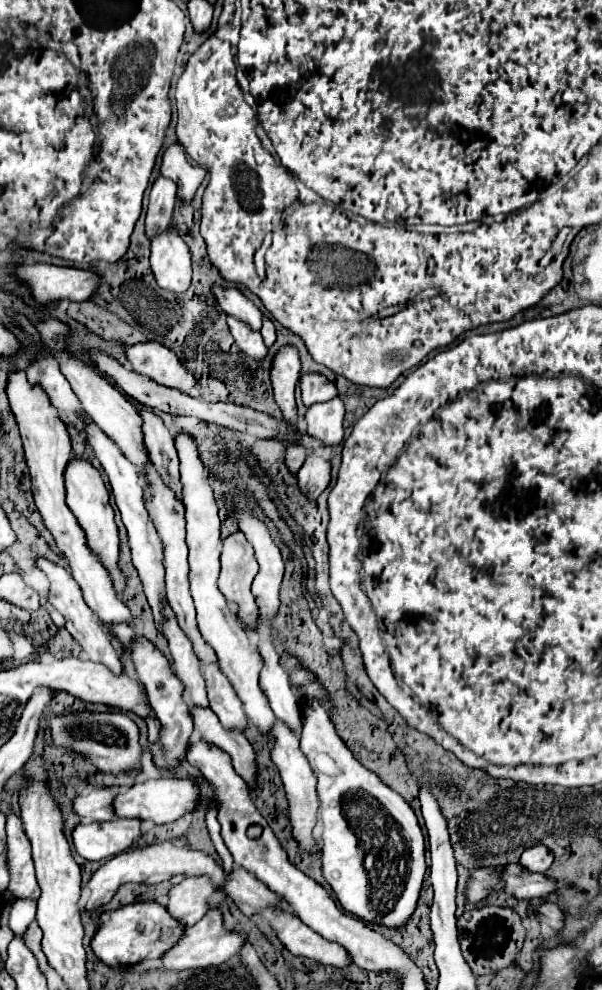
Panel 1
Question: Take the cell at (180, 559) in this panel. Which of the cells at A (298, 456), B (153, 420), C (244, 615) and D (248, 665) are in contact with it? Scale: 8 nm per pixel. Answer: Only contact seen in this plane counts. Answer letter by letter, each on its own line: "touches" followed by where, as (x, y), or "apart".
A: apart
B: touches (163, 480)
C: apart
D: touches (189, 585)

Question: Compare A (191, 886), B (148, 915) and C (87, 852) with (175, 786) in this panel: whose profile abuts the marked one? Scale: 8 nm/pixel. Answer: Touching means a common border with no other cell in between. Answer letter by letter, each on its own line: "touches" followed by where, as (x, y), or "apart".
A: apart
B: apart
C: touches (131, 818)

